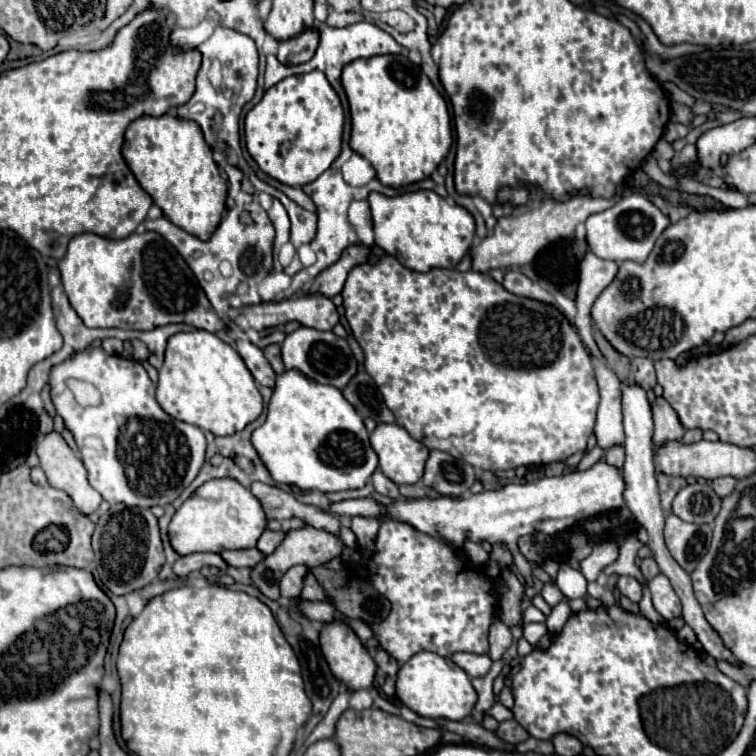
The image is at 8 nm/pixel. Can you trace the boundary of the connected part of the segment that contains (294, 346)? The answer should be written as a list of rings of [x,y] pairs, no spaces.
[[[298,327],[294,333],[290,333],[284,343],[284,365],[286,369],[298,369],[306,377],[322,383],[332,385],[336,389],[344,389],[348,381],[356,375],[356,359],[348,347],[346,339],[336,337],[332,331],[316,331],[312,327]]]

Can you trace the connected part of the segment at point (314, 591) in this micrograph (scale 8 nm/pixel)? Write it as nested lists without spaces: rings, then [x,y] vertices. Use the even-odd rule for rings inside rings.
[[[312,573],[306,575],[304,589],[302,589],[302,599],[308,599],[308,601],[326,601],[326,595],[320,589],[320,585],[316,583],[316,579],[314,579]]]

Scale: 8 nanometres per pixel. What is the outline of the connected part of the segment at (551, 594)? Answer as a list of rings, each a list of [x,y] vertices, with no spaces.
[[[544,585],[542,587],[542,597],[548,601],[548,605],[556,605],[558,601],[562,601],[562,593],[560,593],[560,589],[556,587],[556,585]]]

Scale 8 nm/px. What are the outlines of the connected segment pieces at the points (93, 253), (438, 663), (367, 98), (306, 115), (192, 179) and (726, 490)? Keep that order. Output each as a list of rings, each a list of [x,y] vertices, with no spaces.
[[[146,231],[144,235],[132,233],[124,239],[104,239],[96,233],[80,233],[70,239],[68,251],[64,259],[58,263],[62,275],[62,287],[68,295],[70,305],[84,321],[86,327],[118,327],[118,329],[136,329],[136,331],[150,331],[170,323],[186,323],[196,329],[204,331],[218,331],[224,329],[226,323],[220,319],[210,301],[206,299],[204,291],[200,289],[194,273],[184,263],[180,253],[158,233]]]
[[[420,651],[406,661],[396,677],[396,697],[414,713],[430,719],[462,721],[476,703],[476,691],[470,677],[454,661],[430,651]]]
[[[404,55],[358,59],[344,67],[342,87],[350,105],[350,147],[376,171],[382,185],[400,189],[430,177],[452,145],[450,115],[444,97]]]
[[[322,71],[292,75],[266,91],[262,101],[246,115],[246,147],[258,167],[284,185],[302,187],[320,177],[340,153],[344,111],[340,99]]]
[[[144,115],[132,121],[126,129],[122,155],[136,181],[150,193],[152,201],[174,225],[186,229],[202,241],[218,229],[218,221],[222,221],[222,213],[226,211],[228,187],[212,159],[210,147],[202,137],[202,129],[194,121],[176,119],[170,115]]]
[[[718,477],[712,481],[712,489],[718,493],[718,497],[726,497],[732,493],[736,485],[736,479],[734,477]]]

